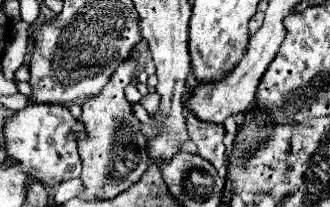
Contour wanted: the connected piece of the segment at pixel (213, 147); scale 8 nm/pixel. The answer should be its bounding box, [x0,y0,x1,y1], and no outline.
[186,116,226,176]

